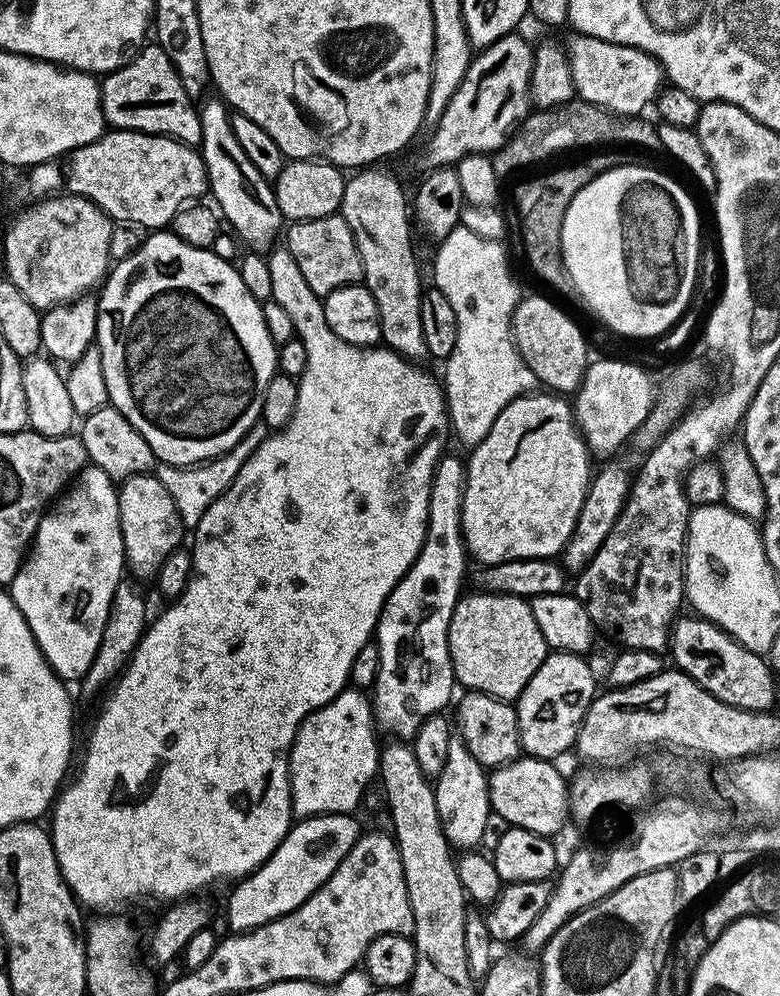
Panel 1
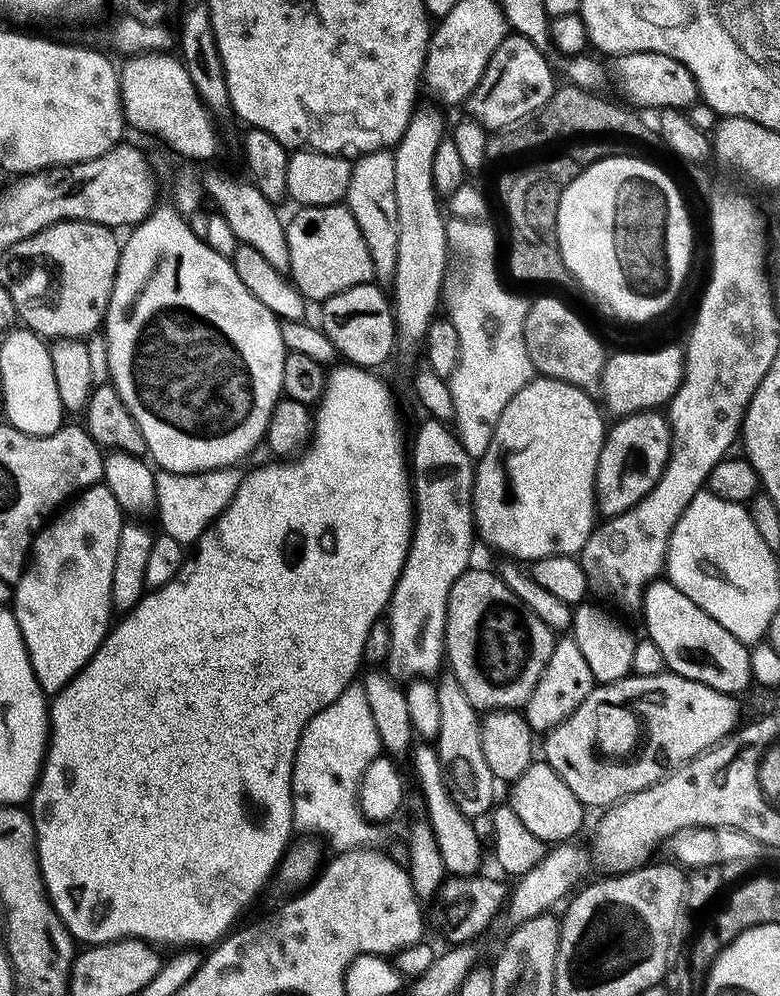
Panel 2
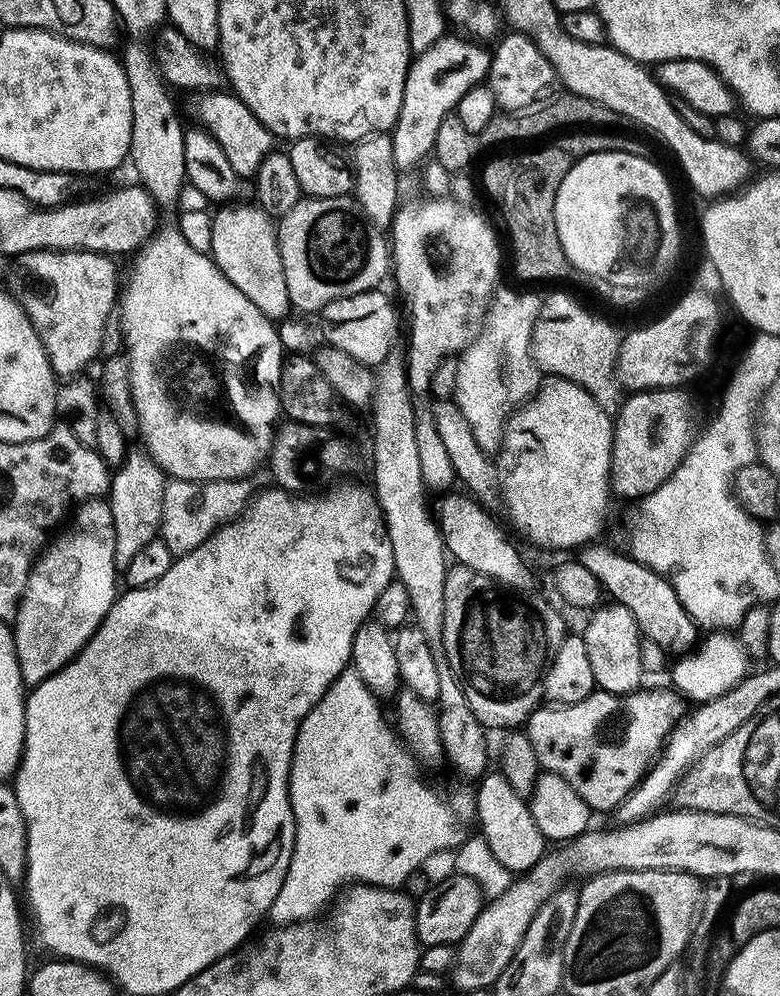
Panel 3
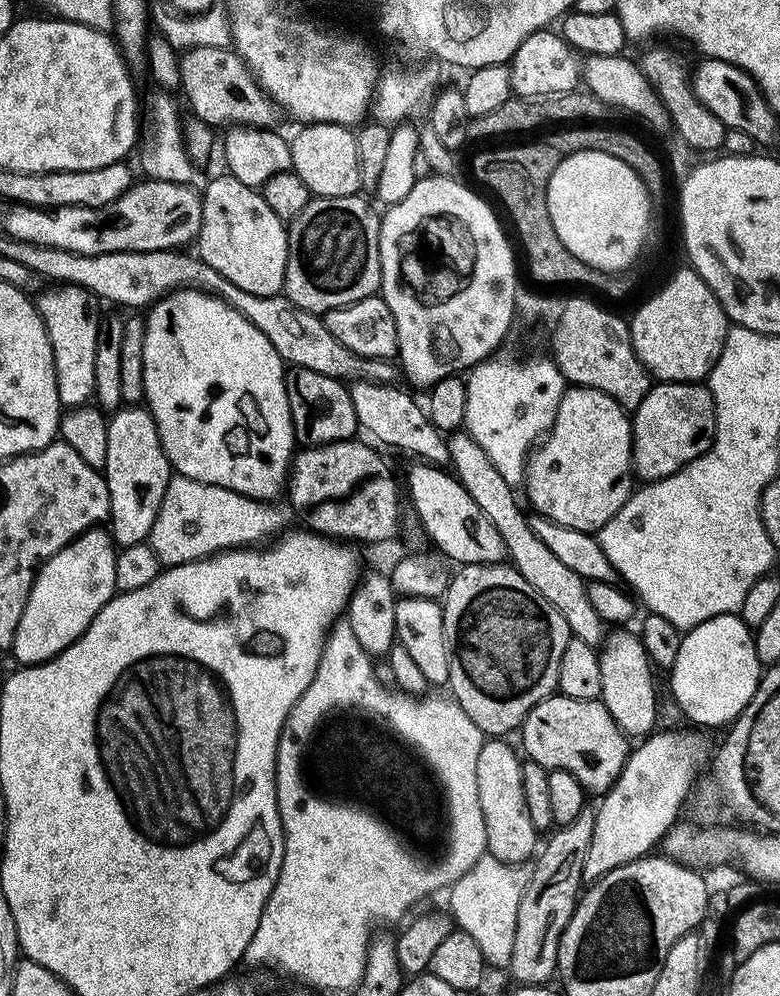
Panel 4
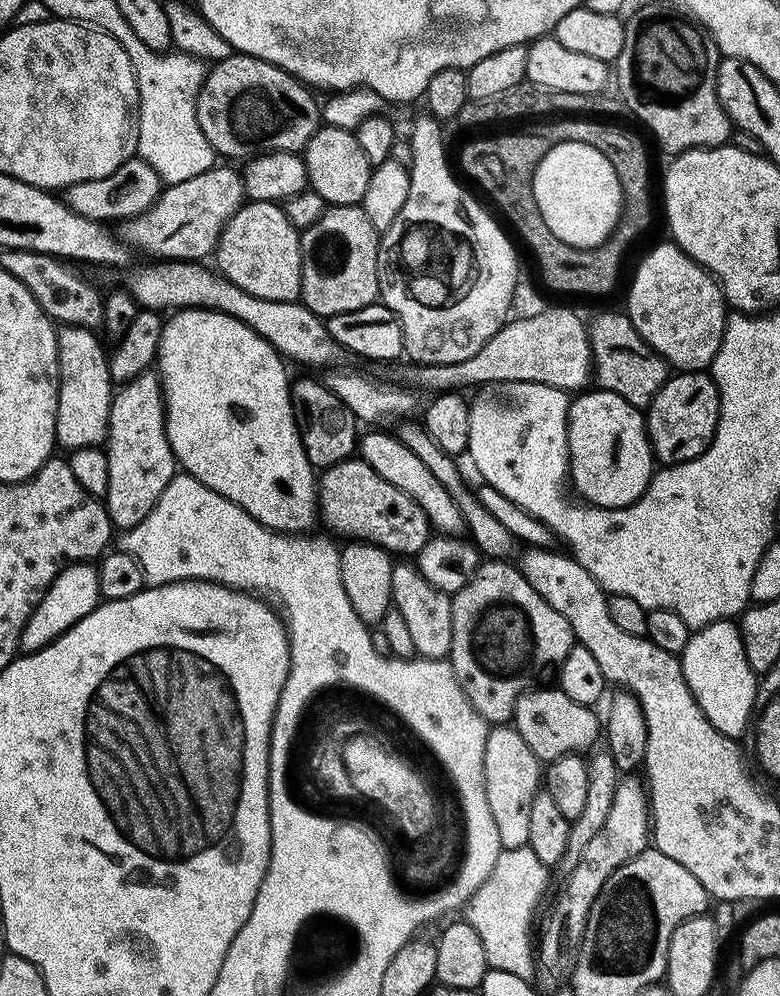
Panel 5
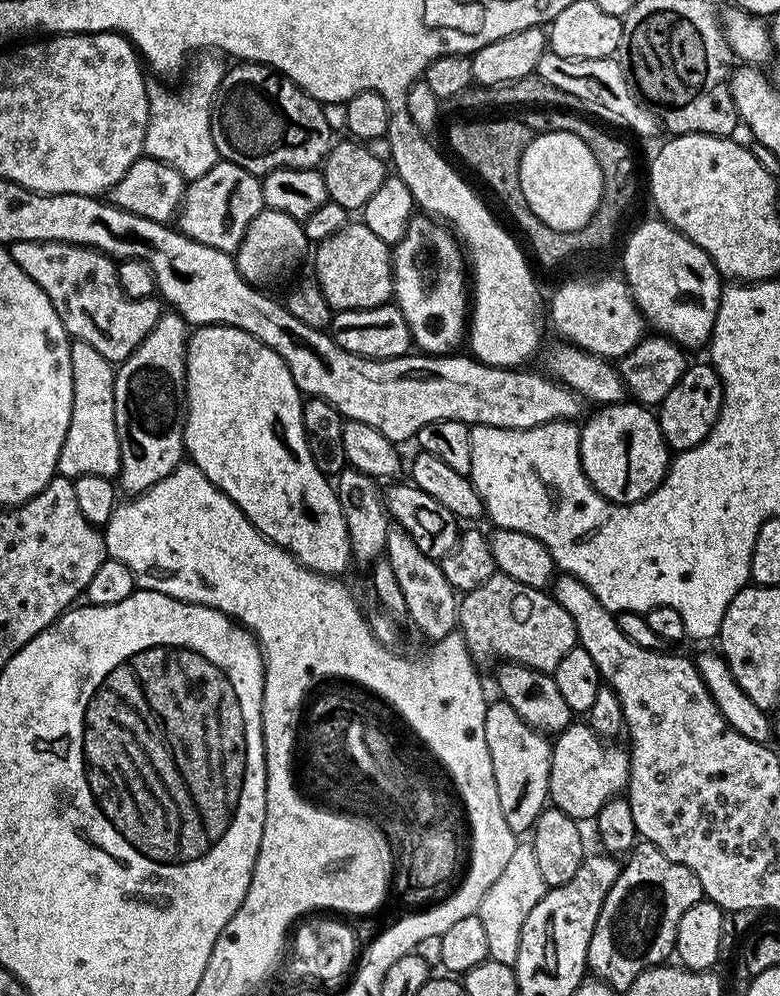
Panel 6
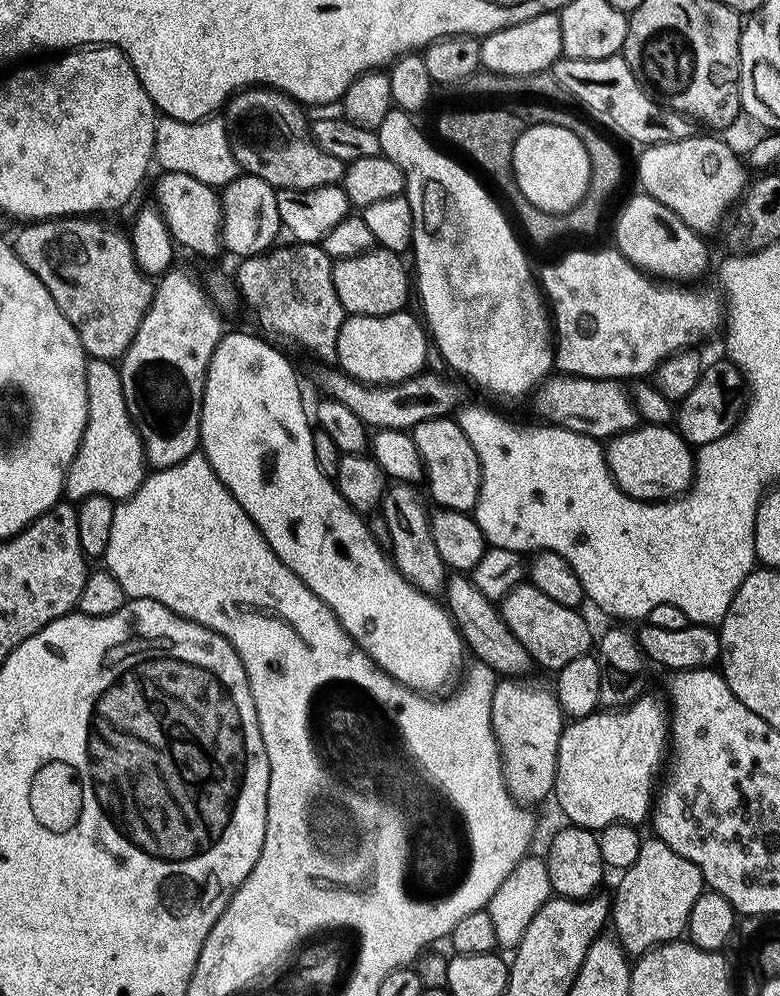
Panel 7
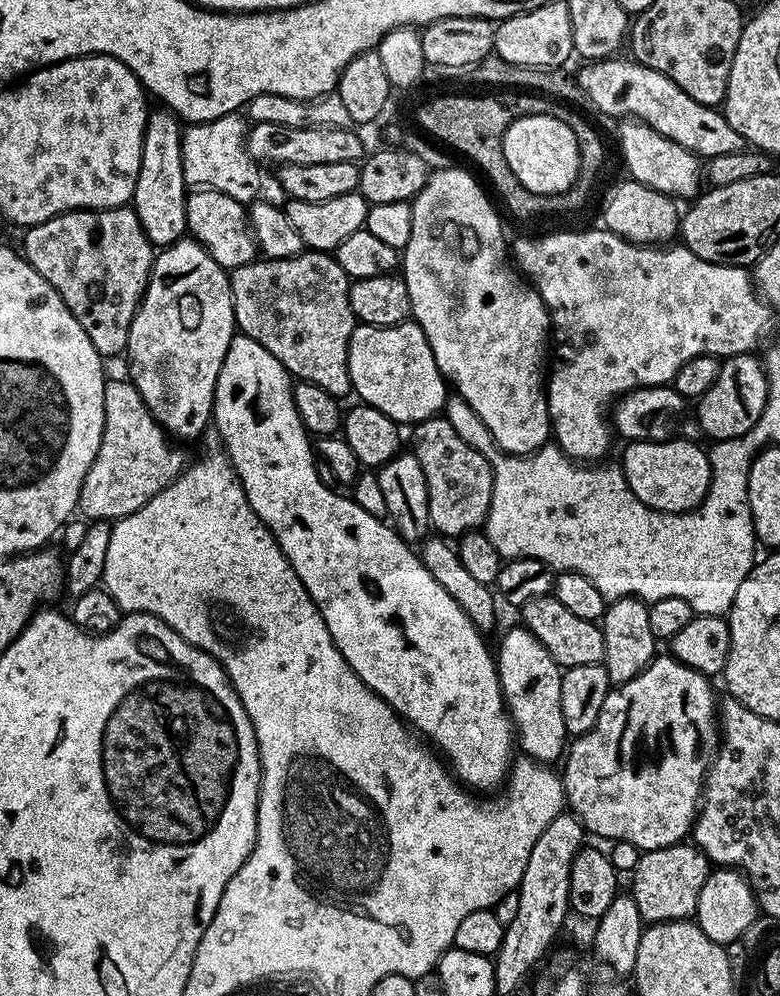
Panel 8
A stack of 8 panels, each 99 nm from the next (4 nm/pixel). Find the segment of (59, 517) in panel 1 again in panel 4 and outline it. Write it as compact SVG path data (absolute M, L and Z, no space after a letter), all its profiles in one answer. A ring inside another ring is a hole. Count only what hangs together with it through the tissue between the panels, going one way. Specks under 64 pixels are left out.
M97 526L70 541L40 567L10 649L11 655L16 655L17 665L41 664L52 660L87 630L102 606L117 595L117 553L111 531Z

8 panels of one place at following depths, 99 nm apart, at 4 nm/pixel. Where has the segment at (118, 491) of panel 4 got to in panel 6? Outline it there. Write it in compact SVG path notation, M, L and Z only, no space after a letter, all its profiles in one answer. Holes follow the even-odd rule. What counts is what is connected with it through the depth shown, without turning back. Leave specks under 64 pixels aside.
M177 314L161 315L159 322L154 326L154 330L150 330L150 334L136 347L134 354L130 354L130 358L126 358L123 364L115 369L116 385L114 386L114 402L116 403L116 430L120 433L120 475L118 477L118 484L123 491L125 488L125 490L129 492L127 494L129 497L137 497L141 493L150 490L156 483L170 475L185 459L184 421L186 419L186 353L188 351L189 335L190 328L183 317Z

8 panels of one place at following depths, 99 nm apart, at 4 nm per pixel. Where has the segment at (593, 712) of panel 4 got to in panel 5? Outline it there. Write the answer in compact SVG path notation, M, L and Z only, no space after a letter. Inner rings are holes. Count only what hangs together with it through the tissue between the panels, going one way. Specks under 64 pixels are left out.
M540 686L535 690L524 692L518 698L514 713L514 726L522 734L526 746L534 750L541 762L551 762L573 754L584 754L588 747L600 740L602 720L592 713L593 709L586 704L579 704L556 686ZM552 687L552 688L548 688ZM585 751L585 752L584 752Z

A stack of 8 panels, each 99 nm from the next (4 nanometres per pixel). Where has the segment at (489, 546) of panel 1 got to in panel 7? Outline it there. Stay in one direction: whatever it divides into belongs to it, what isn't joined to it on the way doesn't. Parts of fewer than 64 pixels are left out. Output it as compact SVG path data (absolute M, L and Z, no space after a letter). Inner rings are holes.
M645 423L612 437L606 444L606 459L616 485L635 500L659 502L687 493L692 486L694 452L672 426Z

